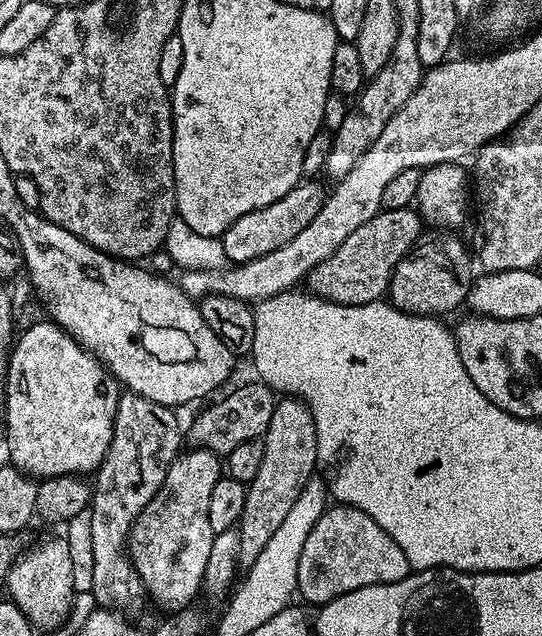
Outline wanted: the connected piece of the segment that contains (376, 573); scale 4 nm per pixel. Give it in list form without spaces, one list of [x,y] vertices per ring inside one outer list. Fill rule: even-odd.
[[[332,504],[324,511],[318,524],[310,528],[310,536],[306,536],[306,544],[302,547],[302,560],[298,560],[296,589],[299,597],[304,597],[305,603],[320,607],[358,588],[366,588],[374,584],[394,584],[409,573],[406,552],[402,552],[402,548],[398,548],[398,544],[394,544],[394,540],[390,540],[390,536],[386,536],[386,532],[382,532],[382,528],[378,528],[378,524],[370,520],[370,516],[366,516],[366,512],[353,506]]]

